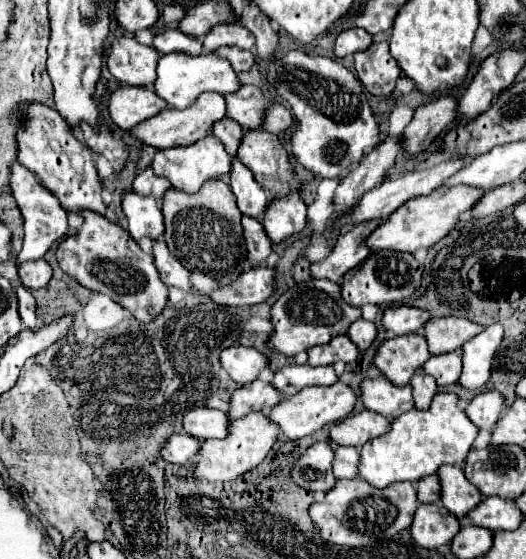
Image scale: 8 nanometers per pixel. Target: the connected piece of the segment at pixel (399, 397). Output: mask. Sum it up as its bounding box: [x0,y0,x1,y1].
[361,378,415,418]

